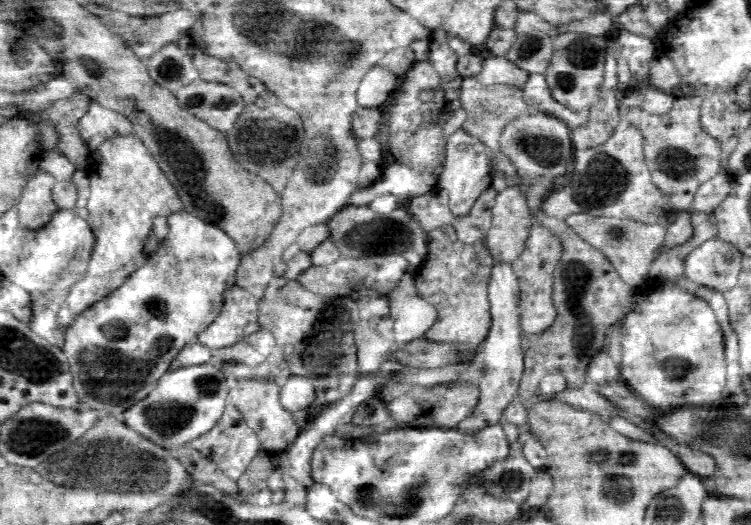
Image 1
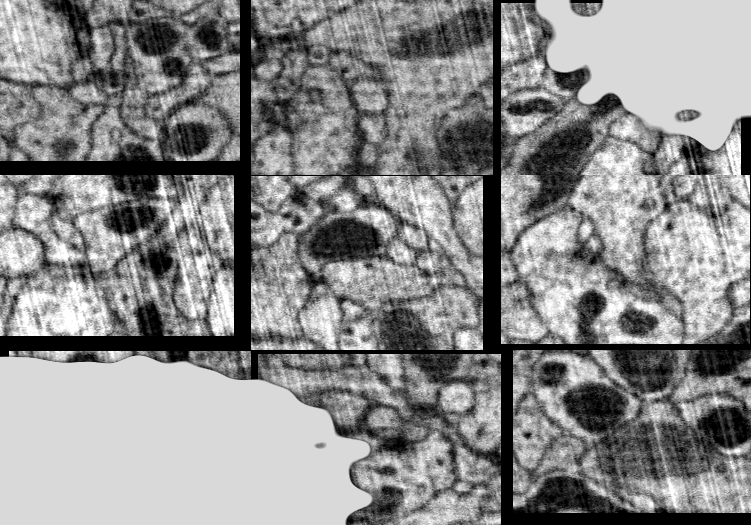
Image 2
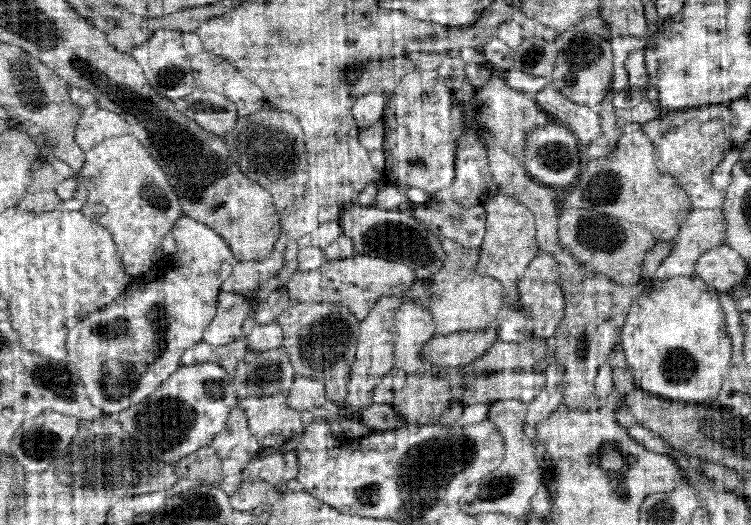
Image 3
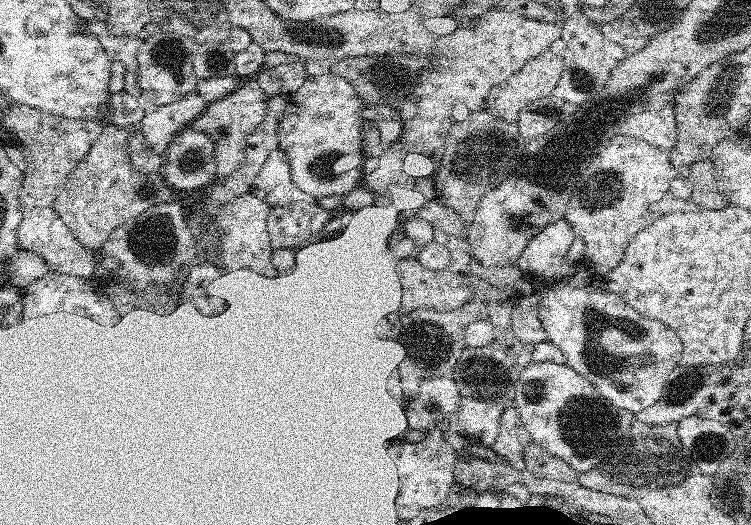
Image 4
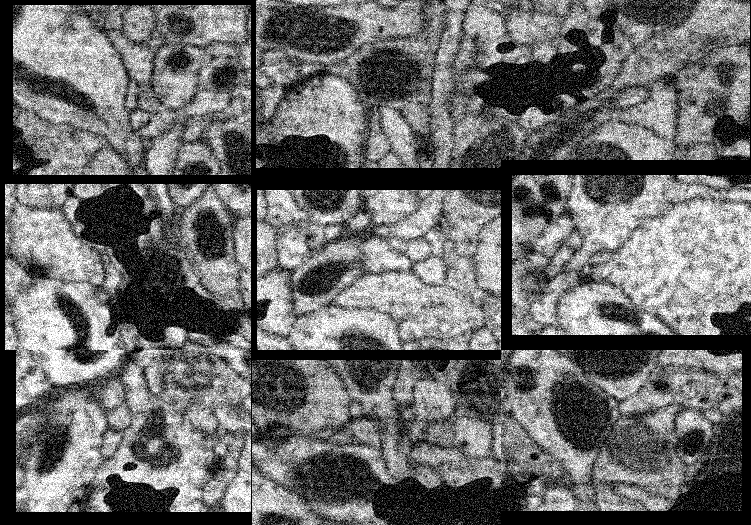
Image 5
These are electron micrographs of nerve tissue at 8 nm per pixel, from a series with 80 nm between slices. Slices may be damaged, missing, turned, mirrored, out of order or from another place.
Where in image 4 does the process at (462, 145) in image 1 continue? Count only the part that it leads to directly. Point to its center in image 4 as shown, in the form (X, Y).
(272, 184)

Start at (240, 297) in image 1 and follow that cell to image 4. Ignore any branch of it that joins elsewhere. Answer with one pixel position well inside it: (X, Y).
(526, 327)

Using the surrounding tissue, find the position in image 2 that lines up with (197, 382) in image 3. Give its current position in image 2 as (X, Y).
(565, 369)

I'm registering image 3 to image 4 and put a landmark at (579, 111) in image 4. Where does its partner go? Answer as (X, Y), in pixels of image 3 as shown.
(171, 111)

